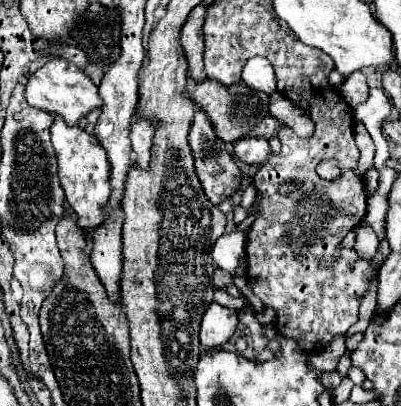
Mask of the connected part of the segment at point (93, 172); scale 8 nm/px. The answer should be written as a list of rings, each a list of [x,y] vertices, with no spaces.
[[[54,116],[54,124],[50,132],[58,158],[58,178],[60,178],[60,186],[64,188],[66,202],[76,212],[78,226],[86,232],[94,232],[98,226],[106,222],[104,206],[108,204],[112,194],[110,162],[106,158],[106,150],[102,150],[96,136],[90,136],[78,126],[68,126],[60,116]]]

